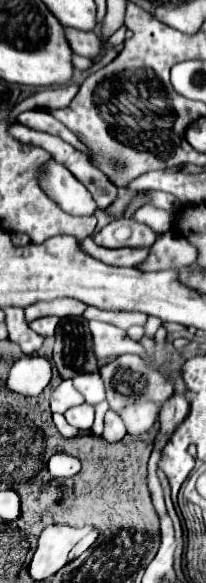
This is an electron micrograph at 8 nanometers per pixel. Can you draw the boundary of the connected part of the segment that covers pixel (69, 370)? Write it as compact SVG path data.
M65 317L59 321L53 359L61 379L73 379L77 373L97 371L97 359L91 351L91 333L83 317Z

